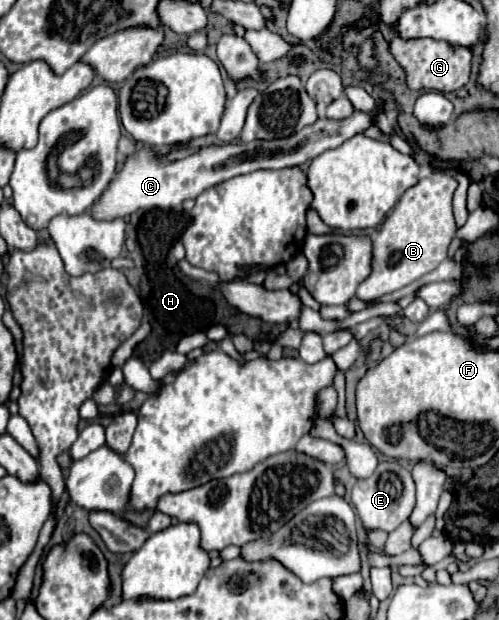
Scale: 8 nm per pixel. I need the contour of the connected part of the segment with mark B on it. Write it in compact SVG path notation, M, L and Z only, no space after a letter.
M435 172L429 178L421 178L401 196L373 238L373 270L367 280L361 282L357 298L375 300L383 294L405 288L407 284L435 270L447 258L449 244L457 230L451 210L455 188L457 180L453 176Z

